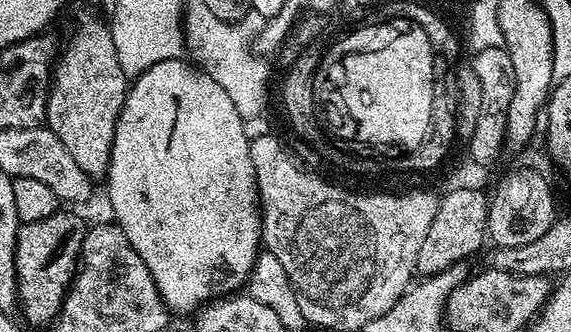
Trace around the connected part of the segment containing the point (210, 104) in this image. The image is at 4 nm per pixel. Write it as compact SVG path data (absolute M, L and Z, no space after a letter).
M183 60L159 62L130 83L123 111L119 113L119 124L115 129L115 140L111 149L111 164L107 168L105 181L107 181L107 198L111 201L112 212L115 213L114 221L137 252L137 256L141 256L145 268L149 268L163 305L168 311L180 310L181 313L190 315L208 300L231 296L244 289L251 269L254 268L255 258L261 251L263 220L259 192L255 187L255 165L251 159L251 142L249 137L247 138L246 128L243 127L246 126L245 120L237 112L237 108L233 108L233 100L229 100L225 88L221 88L217 80L213 80L194 65L184 62Z

